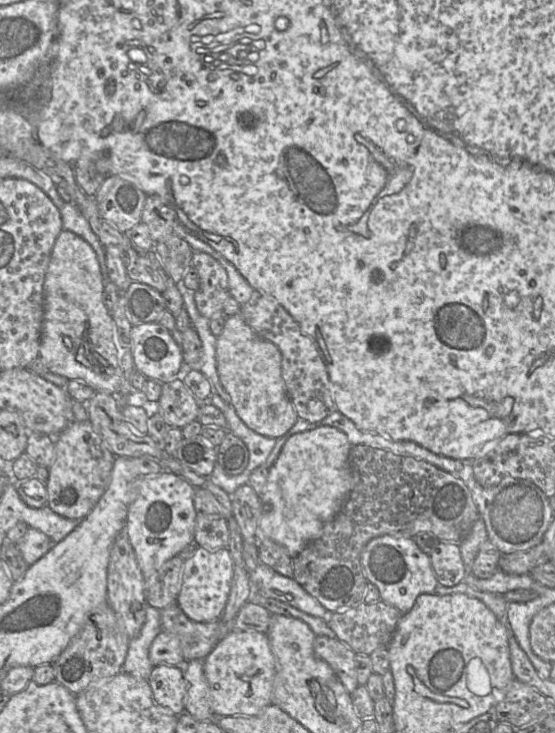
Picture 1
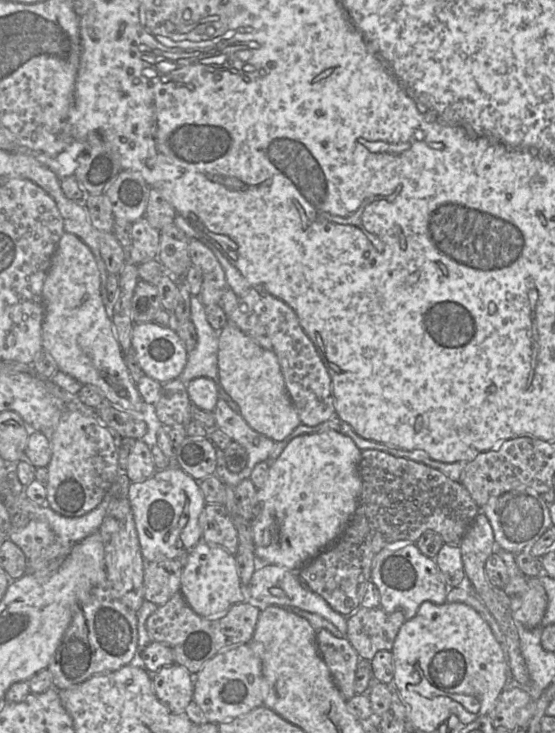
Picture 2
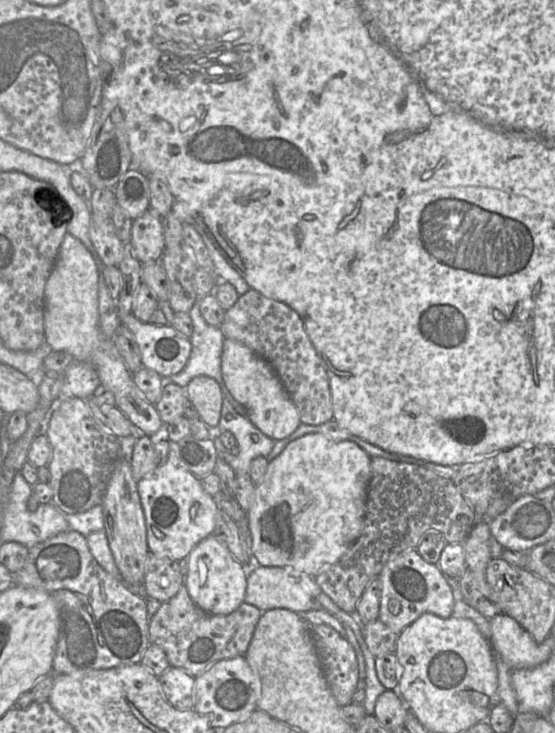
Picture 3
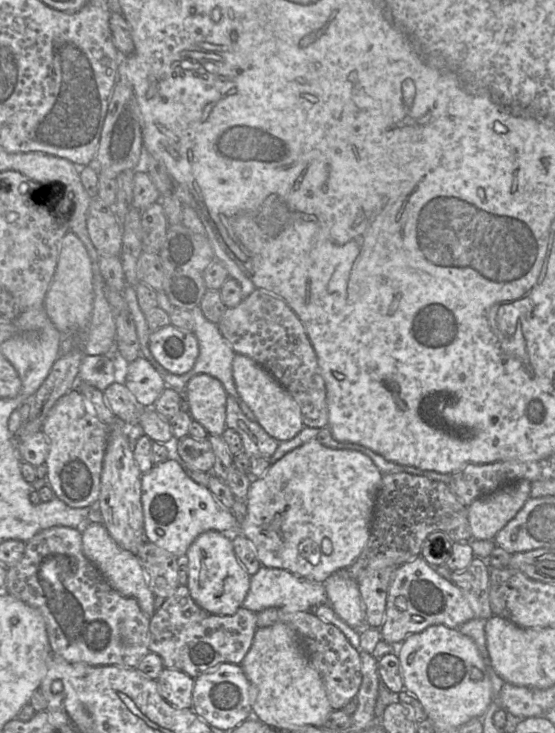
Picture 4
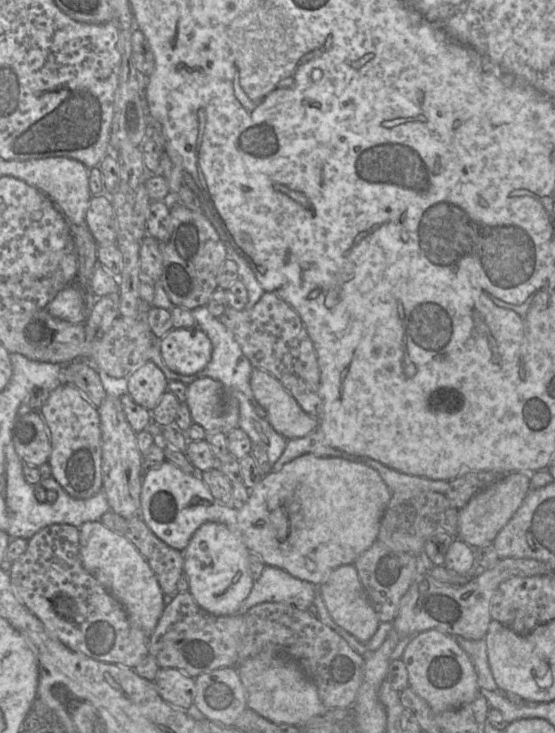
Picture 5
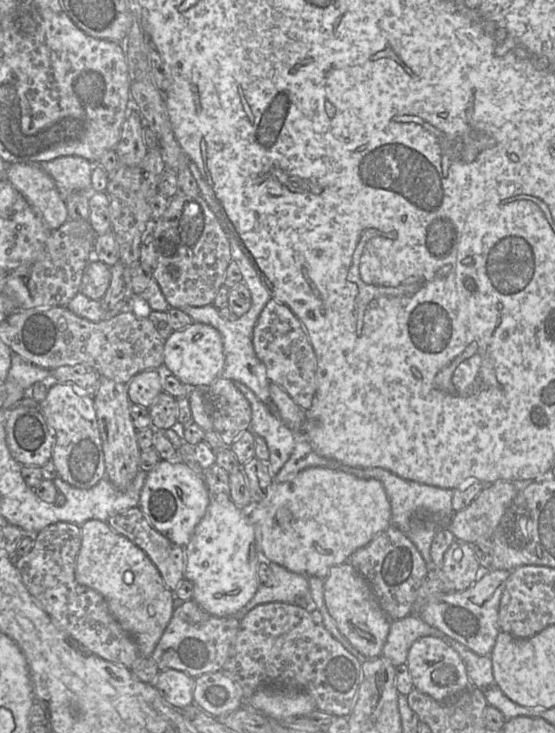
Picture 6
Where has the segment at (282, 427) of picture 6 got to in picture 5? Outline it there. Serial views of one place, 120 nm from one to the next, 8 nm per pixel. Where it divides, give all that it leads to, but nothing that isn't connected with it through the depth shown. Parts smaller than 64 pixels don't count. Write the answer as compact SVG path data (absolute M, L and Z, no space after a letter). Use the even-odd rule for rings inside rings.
M228 390L228 395L236 398L239 403L239 424L250 438L252 444L262 446L267 452L271 471L274 463L283 453L287 439L277 433L266 418L260 417L254 410L250 400L240 391Z

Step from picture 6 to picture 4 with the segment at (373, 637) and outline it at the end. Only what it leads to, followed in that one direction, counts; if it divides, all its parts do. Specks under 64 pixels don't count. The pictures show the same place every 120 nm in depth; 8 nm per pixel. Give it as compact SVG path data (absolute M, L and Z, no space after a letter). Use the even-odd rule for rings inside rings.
M340 569L324 582L328 604L336 615L354 629L366 625L366 610L359 591L358 582Z

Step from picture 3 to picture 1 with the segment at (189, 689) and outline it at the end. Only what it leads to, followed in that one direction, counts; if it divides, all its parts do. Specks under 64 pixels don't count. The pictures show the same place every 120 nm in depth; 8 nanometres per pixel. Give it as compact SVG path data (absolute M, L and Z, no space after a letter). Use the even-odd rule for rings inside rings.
M153 666L148 679L155 701L174 715L184 713L187 685L183 666Z

